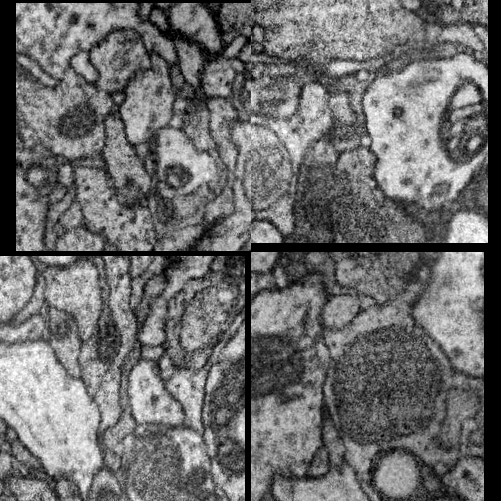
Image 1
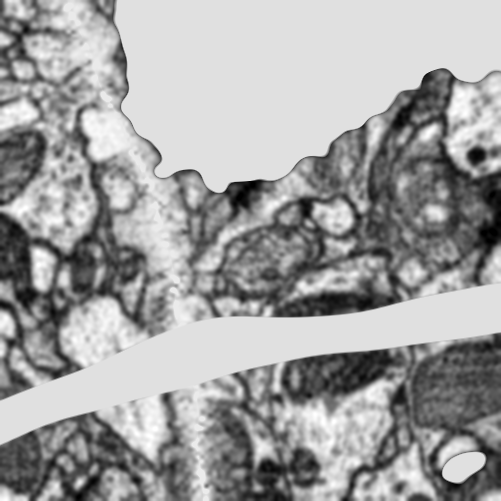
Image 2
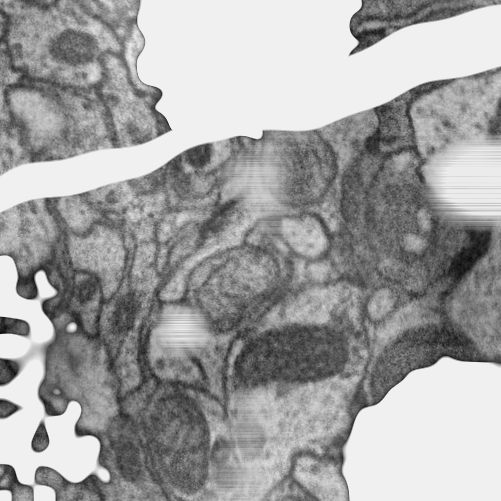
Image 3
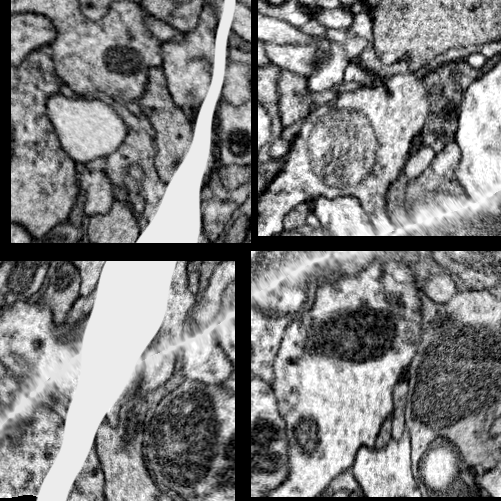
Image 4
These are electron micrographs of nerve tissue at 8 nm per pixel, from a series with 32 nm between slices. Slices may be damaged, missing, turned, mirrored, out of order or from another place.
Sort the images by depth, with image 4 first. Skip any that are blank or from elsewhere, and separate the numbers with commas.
4, 2, 3, 1

